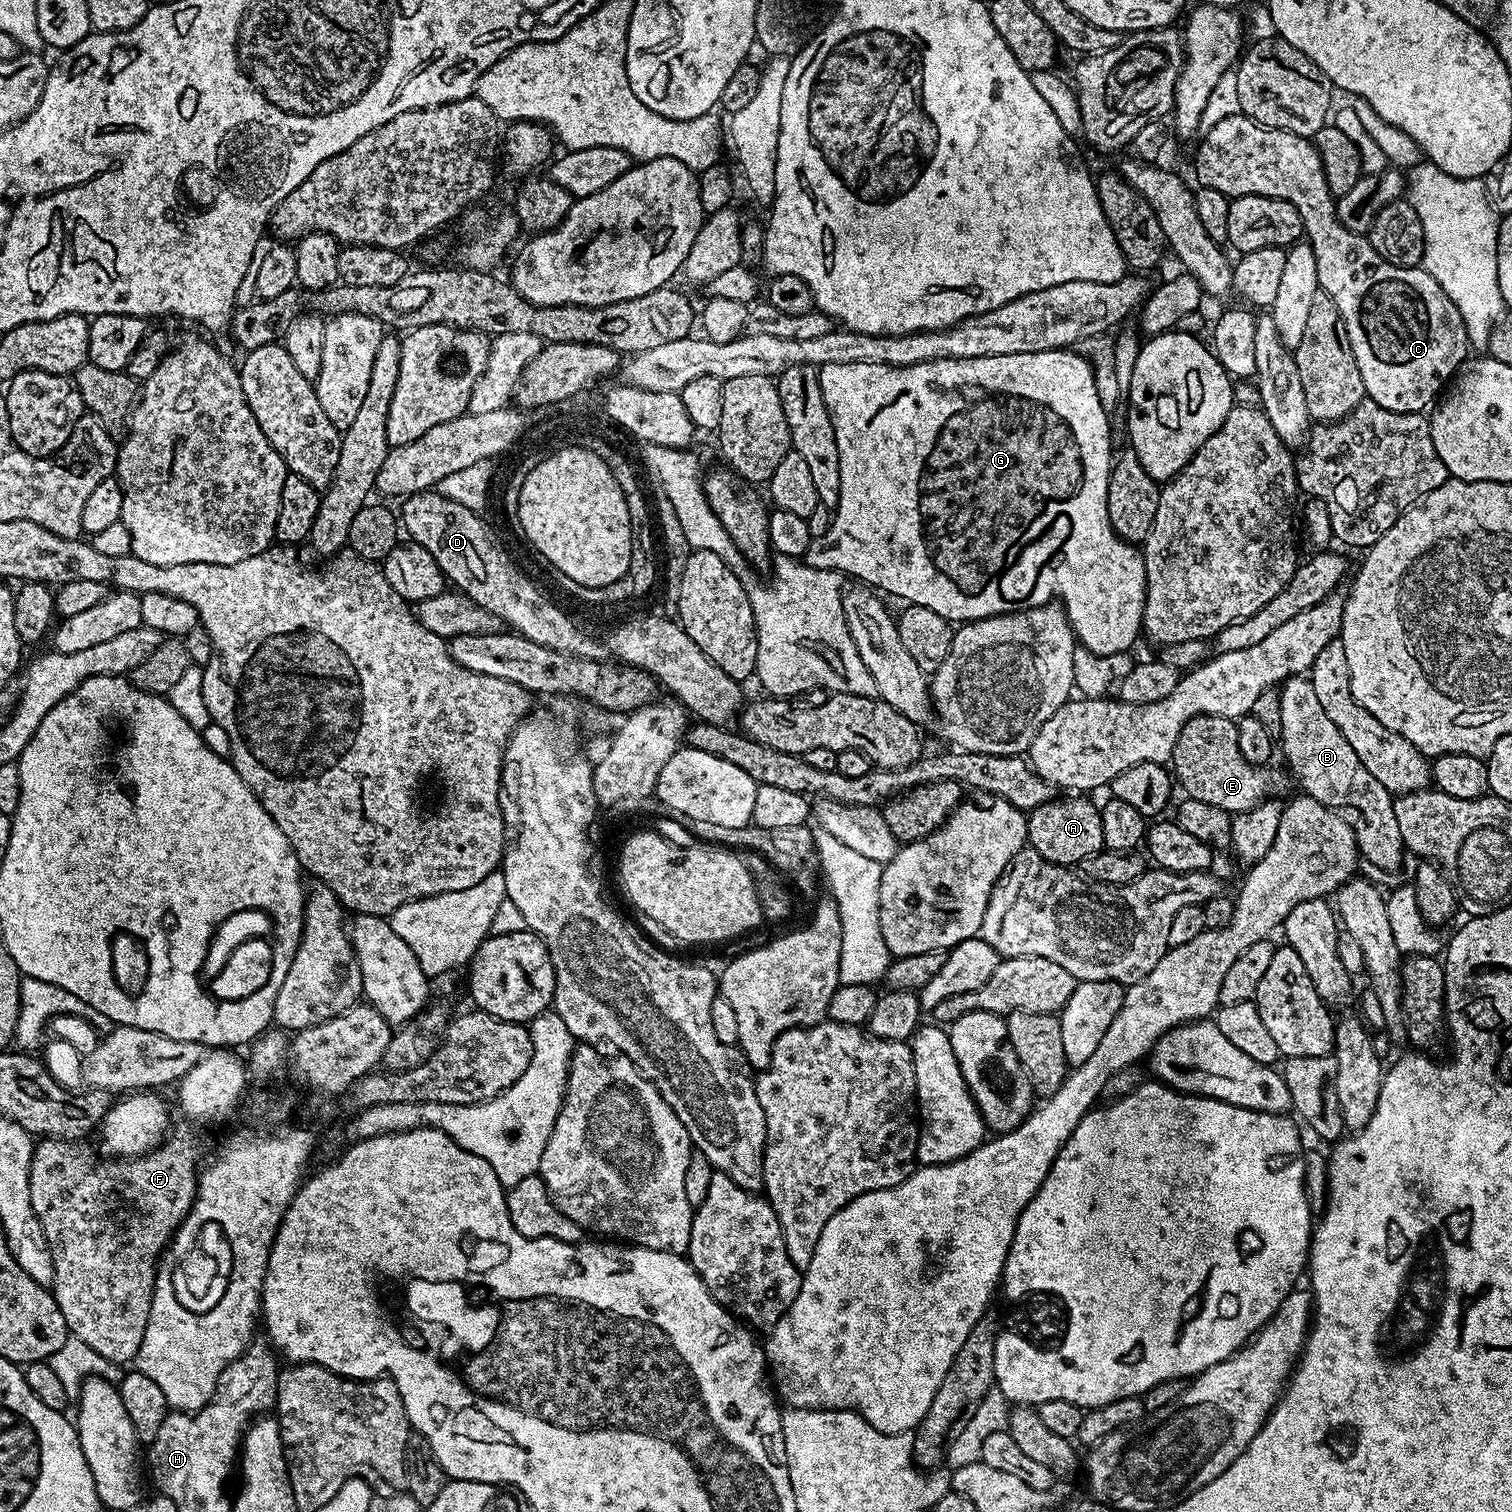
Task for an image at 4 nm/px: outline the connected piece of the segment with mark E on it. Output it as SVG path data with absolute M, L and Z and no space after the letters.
M1216 715L1196 716L1186 722L1185 728L1178 734L1177 744L1174 746L1170 761L1171 771L1177 785L1184 787L1183 795L1190 799L1198 799L1210 806L1229 814L1245 812L1262 801L1275 797L1284 784L1283 776L1275 768L1265 765L1255 765L1246 762L1241 755L1238 745L1238 730L1236 720L1222 718Z

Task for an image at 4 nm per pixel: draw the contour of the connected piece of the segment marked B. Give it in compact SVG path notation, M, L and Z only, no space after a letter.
M1307 675L1288 677L1278 691L1282 702L1282 730L1278 733L1280 752L1298 778L1303 793L1322 802L1329 810L1356 810L1361 816L1361 821L1354 826L1357 853L1363 861L1383 871L1397 873L1406 857L1406 849L1395 820L1393 793L1359 761L1350 742L1326 715L1326 710L1322 710L1322 702L1318 702Z

